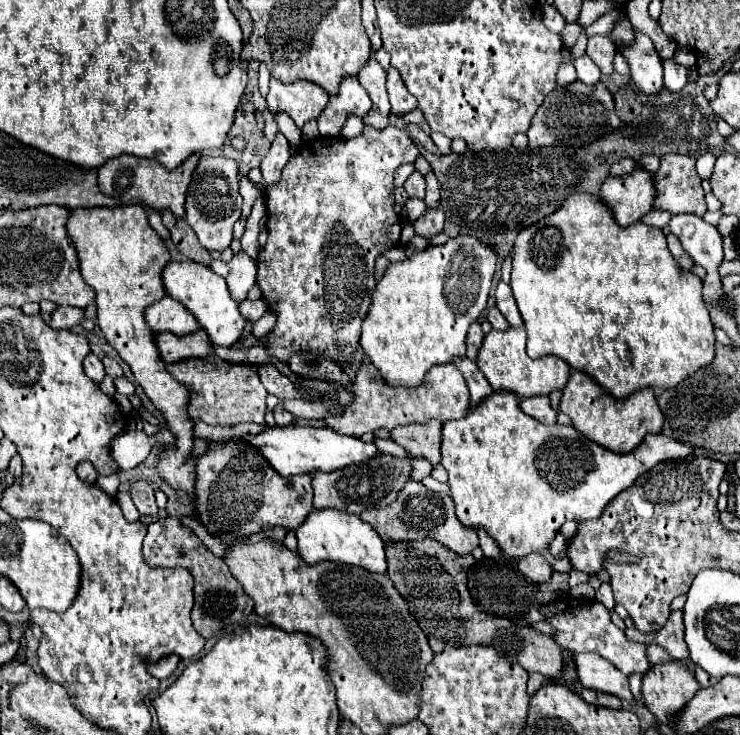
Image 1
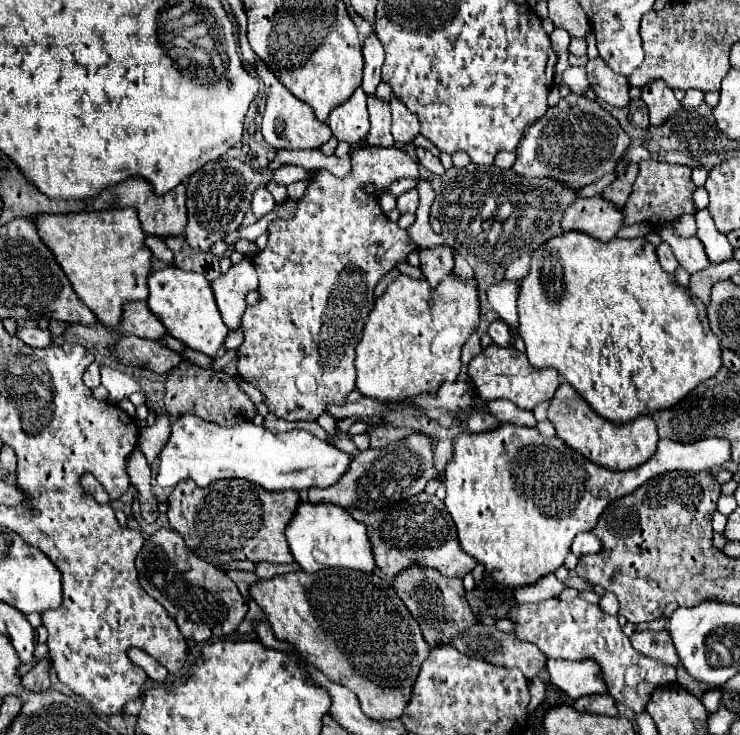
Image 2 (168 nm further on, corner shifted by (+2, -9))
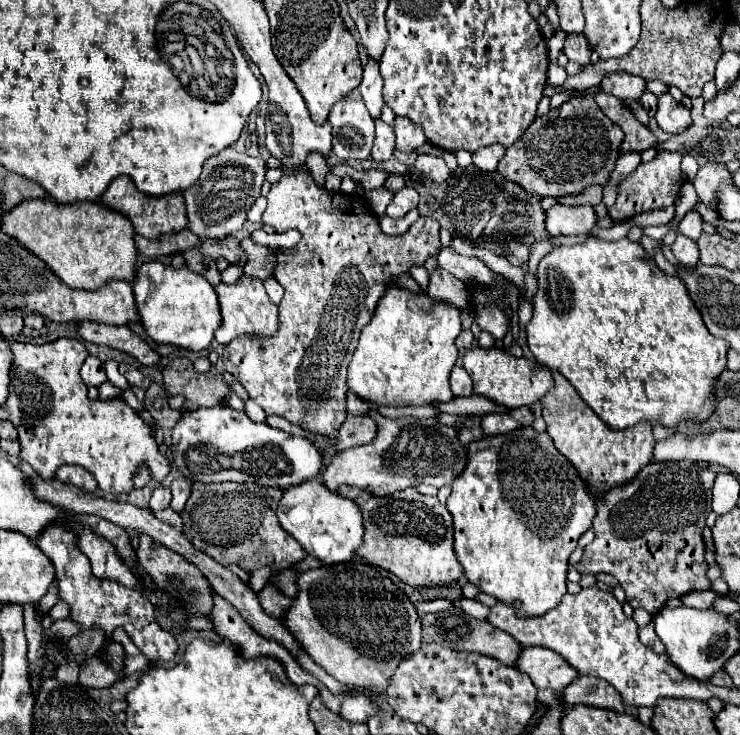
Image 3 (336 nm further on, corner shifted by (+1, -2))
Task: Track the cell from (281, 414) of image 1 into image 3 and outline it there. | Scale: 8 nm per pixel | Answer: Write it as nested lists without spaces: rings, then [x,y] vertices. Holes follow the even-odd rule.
[[[246,400],[246,402],[244,402],[244,412],[250,414],[252,420],[256,420],[256,422],[264,422],[264,420],[266,420],[264,410],[262,410],[256,402],[252,402],[252,400]]]

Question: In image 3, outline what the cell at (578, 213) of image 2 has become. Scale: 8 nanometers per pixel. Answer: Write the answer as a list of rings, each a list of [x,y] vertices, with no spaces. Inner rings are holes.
[[[556,204],[546,210],[546,232],[552,238],[584,234],[596,224],[596,214],[592,206],[564,206]]]

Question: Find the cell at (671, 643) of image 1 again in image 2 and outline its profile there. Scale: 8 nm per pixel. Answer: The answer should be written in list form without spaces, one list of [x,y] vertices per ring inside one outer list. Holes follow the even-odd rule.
[[[663,629],[663,631],[641,631],[641,633],[633,633],[631,637],[631,645],[651,657],[651,659],[657,659],[657,661],[663,661],[663,663],[669,663],[673,667],[679,665],[679,659],[677,659],[677,649],[673,647],[673,639],[669,639],[669,631]]]

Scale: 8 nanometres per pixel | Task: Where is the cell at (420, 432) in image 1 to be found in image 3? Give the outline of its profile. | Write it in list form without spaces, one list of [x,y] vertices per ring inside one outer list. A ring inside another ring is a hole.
[[[348,416],[338,430],[336,450],[342,452],[352,446],[368,444],[376,434],[376,422],[370,416]]]

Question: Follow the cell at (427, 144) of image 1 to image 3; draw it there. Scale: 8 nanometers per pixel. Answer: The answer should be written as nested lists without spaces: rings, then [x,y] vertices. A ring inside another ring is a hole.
[[[420,154],[416,158],[416,170],[426,174],[428,180],[436,182],[436,184],[442,184],[450,178],[450,170],[446,168],[444,160],[440,156],[430,156],[430,154]]]

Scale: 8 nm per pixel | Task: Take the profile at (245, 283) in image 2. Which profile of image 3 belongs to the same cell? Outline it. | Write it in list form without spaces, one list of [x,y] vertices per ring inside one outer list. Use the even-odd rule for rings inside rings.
[[[242,276],[238,284],[218,284],[216,294],[218,294],[218,304],[220,304],[220,314],[222,314],[222,324],[214,332],[214,340],[218,344],[226,346],[234,338],[246,336],[246,334],[266,338],[266,336],[274,336],[274,332],[278,330],[278,324],[280,324],[278,306],[268,298],[264,284],[260,280]]]

